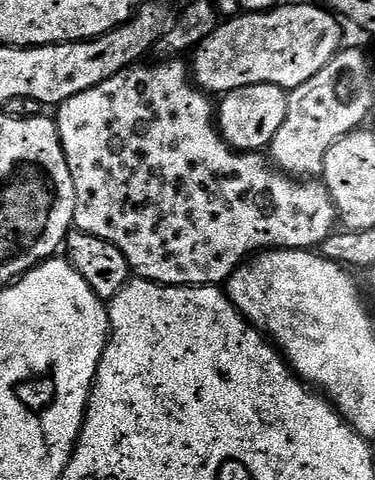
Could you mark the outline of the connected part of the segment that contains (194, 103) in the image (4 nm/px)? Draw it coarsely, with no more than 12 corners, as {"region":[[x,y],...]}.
{"region":[[180,60],[61,102],[75,229],[160,286],[338,230],[289,91]]}

